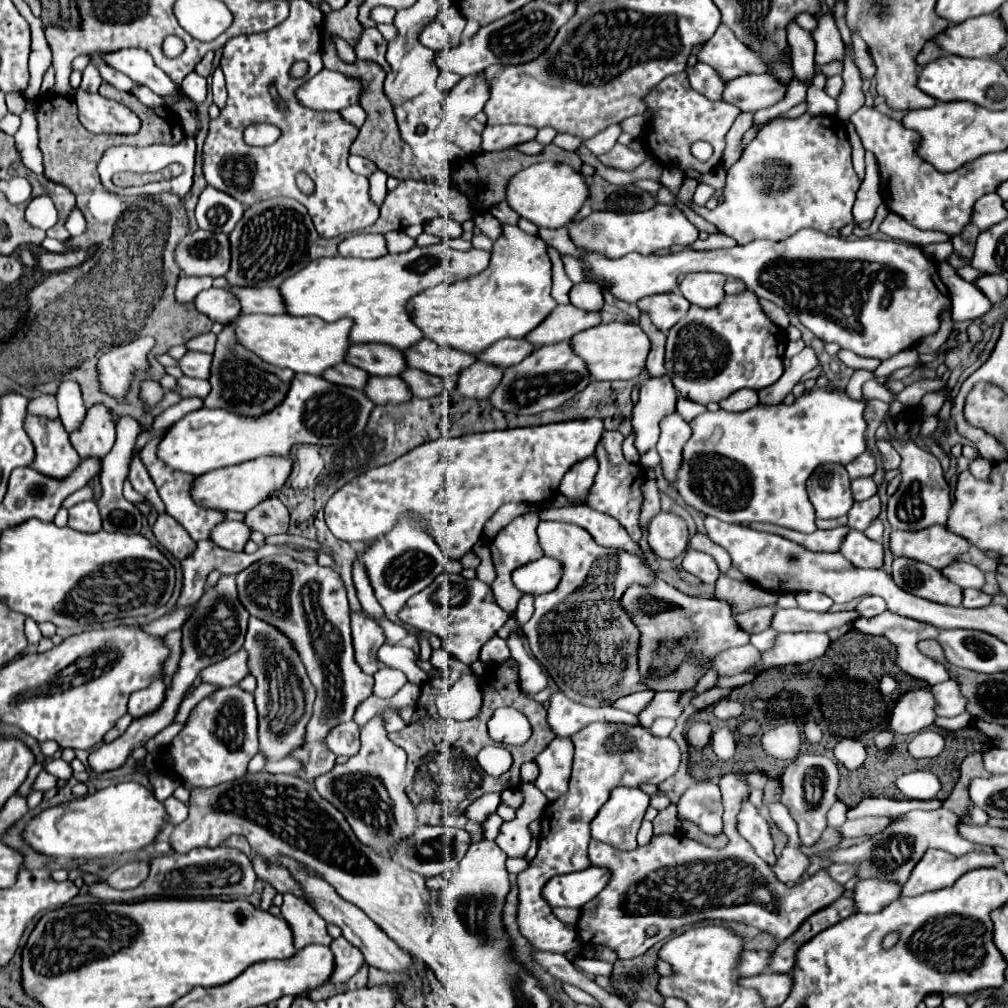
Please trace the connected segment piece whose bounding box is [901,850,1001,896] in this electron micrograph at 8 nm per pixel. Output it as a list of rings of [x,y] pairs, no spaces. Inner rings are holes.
[[[927,850],[923,860],[919,860],[909,880],[905,882],[901,896],[919,896],[923,892],[947,888],[965,872],[975,868],[989,868],[989,866],[1001,868],[1001,856],[999,854],[979,856],[977,852],[971,852],[971,856],[953,858],[953,856],[947,856],[947,852]]]

